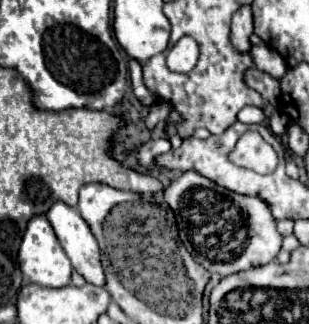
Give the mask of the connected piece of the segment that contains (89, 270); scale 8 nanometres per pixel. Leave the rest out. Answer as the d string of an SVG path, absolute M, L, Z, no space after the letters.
M54 202L46 218L52 224L74 270L82 274L86 282L104 286L106 280L104 280L104 268L100 262L100 248L88 224L80 216L80 212L70 208L64 202Z

